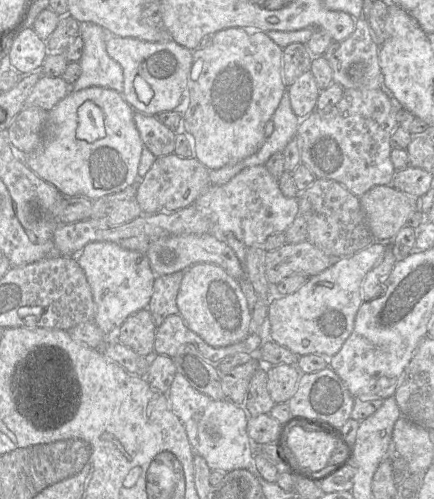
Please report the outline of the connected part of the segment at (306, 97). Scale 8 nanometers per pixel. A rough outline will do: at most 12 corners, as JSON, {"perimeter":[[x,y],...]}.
{"perimeter":[[310,70],[288,87],[300,119],[316,109],[320,89]]}

